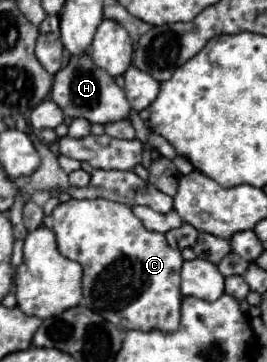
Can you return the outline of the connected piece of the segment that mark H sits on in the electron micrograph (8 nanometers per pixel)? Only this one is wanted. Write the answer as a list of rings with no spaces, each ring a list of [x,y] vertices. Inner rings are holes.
[[[89,53],[81,57],[71,57],[69,65],[55,75],[51,99],[61,107],[65,117],[71,117],[71,119],[83,117],[89,123],[107,125],[107,123],[117,123],[117,121],[129,121],[129,113],[131,113],[131,107],[125,99],[123,89],[119,89],[113,77],[107,75],[101,67],[97,67],[91,61]]]

